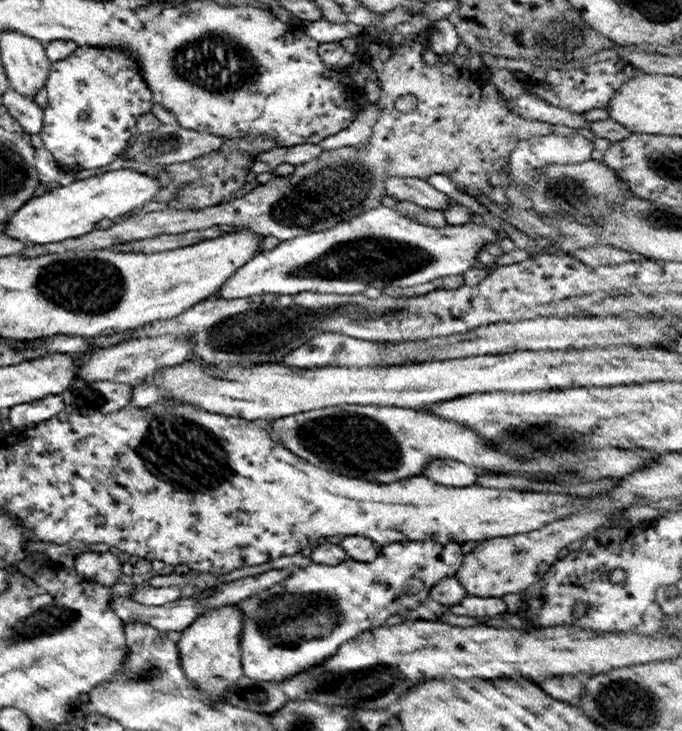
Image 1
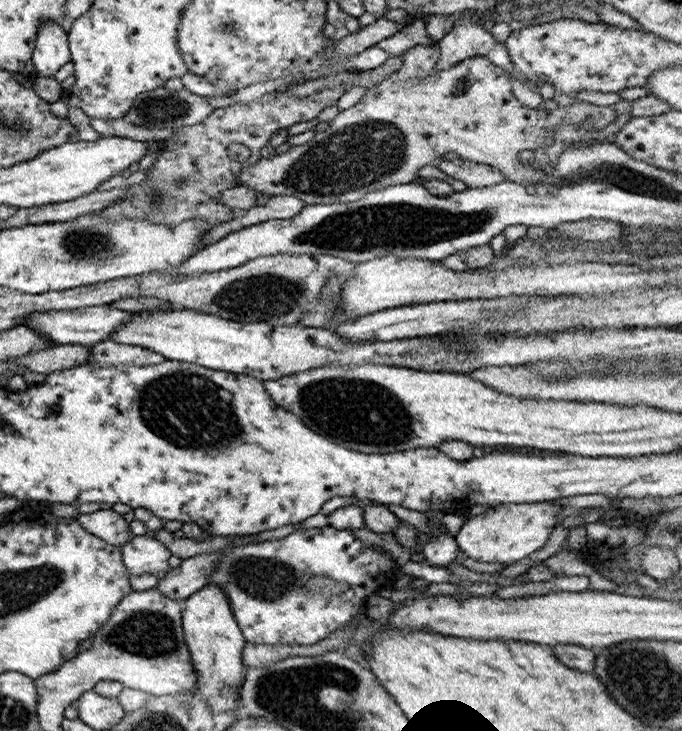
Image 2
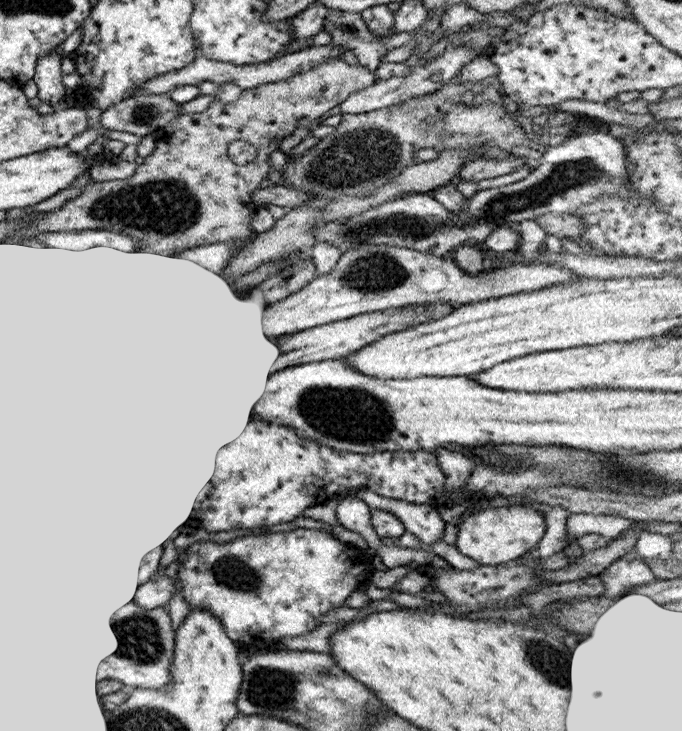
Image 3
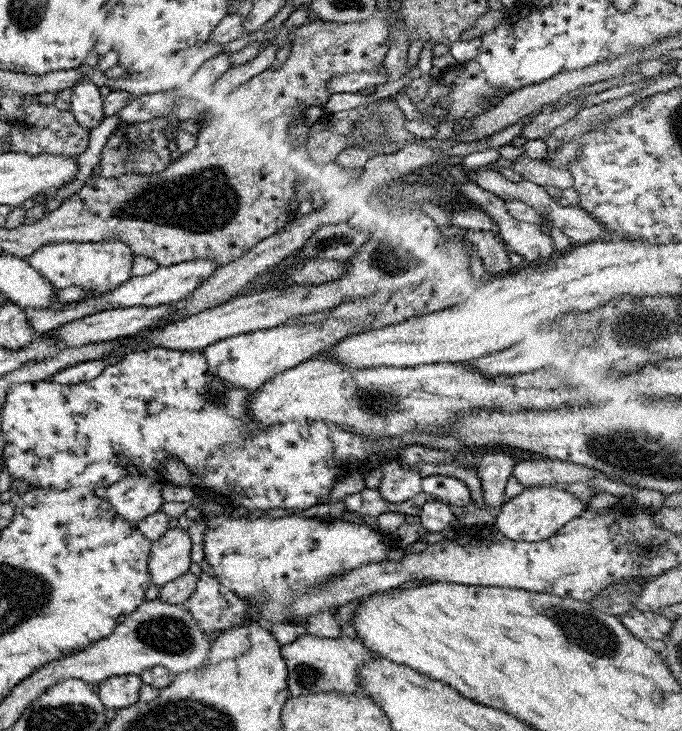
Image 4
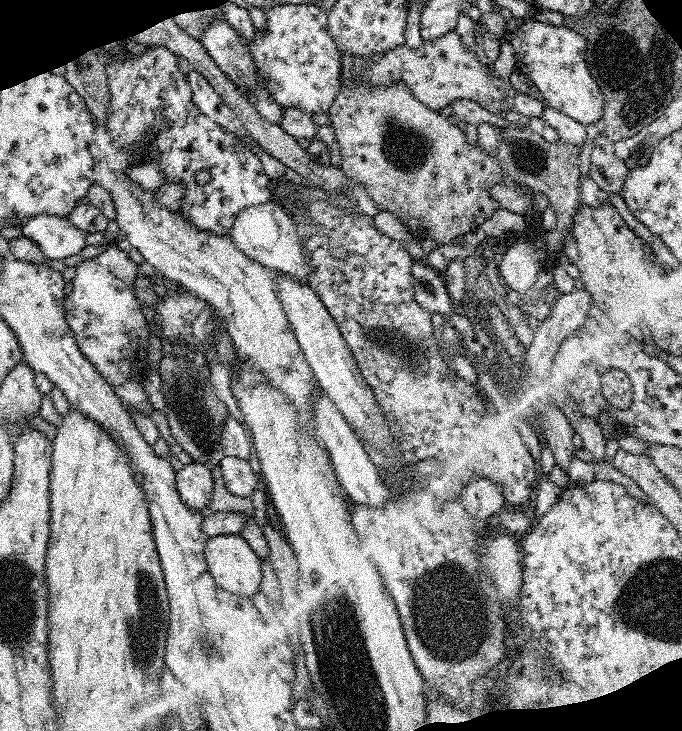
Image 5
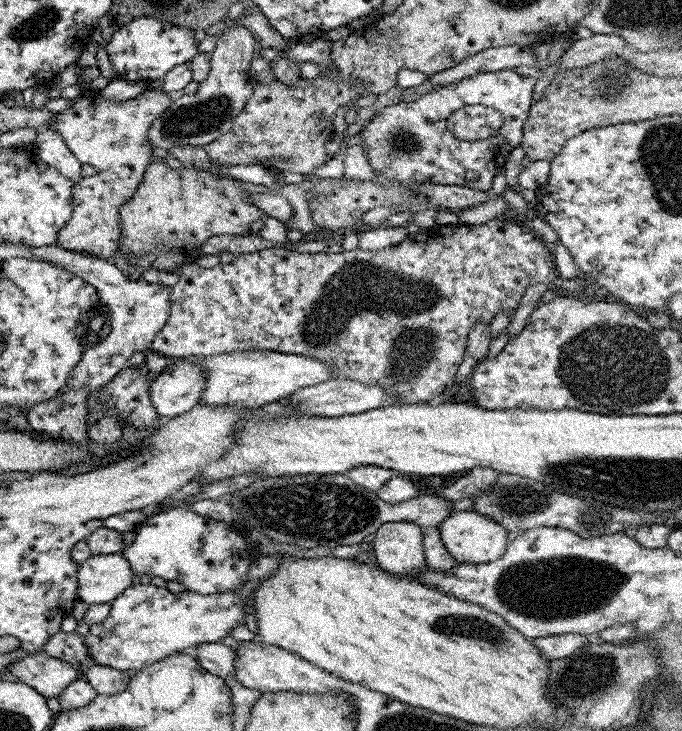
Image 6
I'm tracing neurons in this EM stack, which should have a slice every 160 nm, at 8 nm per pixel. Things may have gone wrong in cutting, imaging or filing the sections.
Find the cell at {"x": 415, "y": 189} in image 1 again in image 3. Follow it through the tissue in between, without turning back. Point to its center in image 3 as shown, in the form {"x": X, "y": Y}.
{"x": 490, "y": 168}

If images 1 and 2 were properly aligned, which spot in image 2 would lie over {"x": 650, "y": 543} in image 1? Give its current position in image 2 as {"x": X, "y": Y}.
{"x": 657, "y": 518}

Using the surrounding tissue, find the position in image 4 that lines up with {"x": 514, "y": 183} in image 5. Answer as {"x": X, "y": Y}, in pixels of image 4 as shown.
{"x": 254, "y": 110}

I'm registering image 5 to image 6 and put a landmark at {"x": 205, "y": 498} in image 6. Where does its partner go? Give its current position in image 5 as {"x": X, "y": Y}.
{"x": 162, "y": 294}

